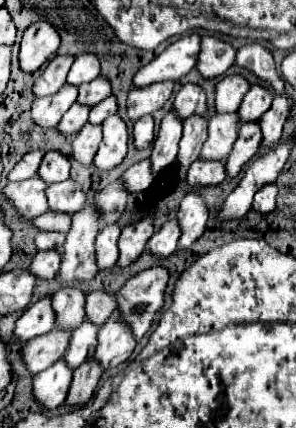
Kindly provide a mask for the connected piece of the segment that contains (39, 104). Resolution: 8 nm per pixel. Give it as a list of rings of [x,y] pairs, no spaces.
[[[64,85],[58,93],[36,99],[32,105],[32,121],[44,129],[48,127],[56,127],[62,119],[62,115],[74,105],[78,95],[76,87]]]

